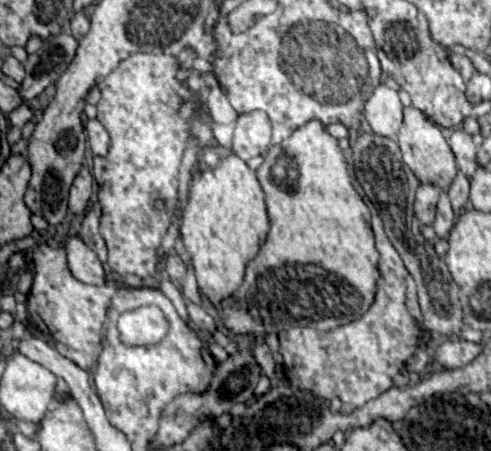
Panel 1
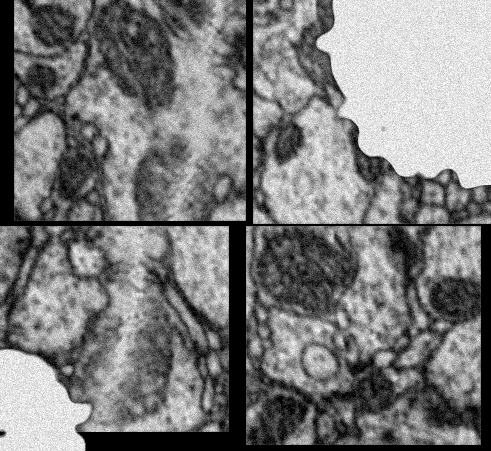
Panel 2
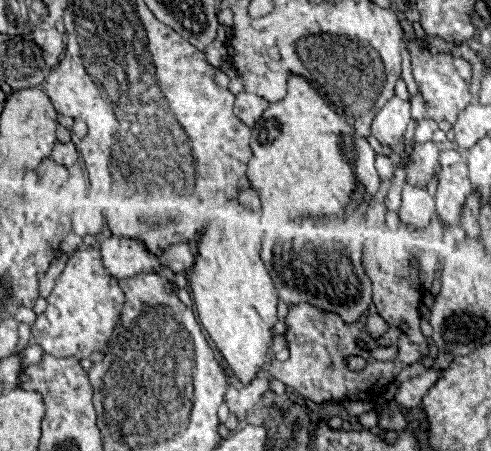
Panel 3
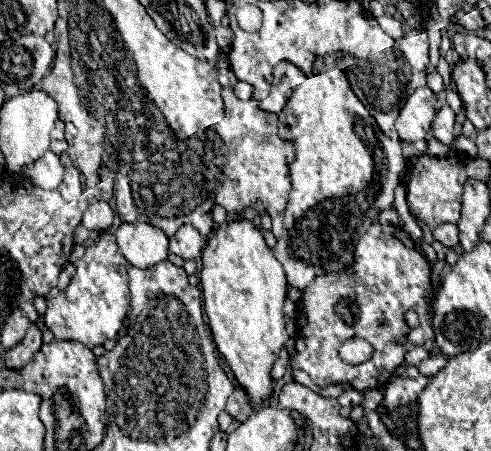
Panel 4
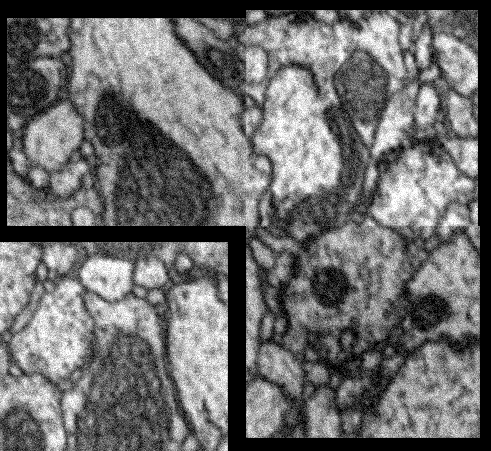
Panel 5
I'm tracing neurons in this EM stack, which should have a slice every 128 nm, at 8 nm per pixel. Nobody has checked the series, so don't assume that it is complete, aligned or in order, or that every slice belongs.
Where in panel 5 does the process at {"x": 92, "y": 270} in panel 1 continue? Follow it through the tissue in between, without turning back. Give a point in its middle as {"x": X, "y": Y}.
{"x": 112, "y": 278}

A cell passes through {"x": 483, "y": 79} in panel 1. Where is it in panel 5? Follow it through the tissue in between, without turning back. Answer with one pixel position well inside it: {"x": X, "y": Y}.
{"x": 471, "y": 157}

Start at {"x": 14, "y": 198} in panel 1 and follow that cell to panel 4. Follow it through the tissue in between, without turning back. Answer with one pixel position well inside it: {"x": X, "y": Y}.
{"x": 26, "y": 122}

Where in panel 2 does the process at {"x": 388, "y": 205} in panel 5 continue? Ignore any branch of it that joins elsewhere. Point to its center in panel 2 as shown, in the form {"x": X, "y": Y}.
{"x": 433, "y": 192}

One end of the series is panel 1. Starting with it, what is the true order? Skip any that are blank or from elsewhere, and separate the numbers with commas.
1, 2, 3, 4, 5

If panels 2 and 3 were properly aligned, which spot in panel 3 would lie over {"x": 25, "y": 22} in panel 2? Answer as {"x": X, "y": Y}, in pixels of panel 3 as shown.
{"x": 6, "y": 7}

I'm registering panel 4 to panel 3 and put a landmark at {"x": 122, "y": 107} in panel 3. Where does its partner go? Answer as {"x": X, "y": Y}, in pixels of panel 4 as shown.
{"x": 114, "y": 115}

